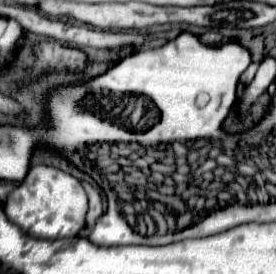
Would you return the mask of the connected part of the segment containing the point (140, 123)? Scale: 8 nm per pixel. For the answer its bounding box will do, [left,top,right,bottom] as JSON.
[44,32,248,192]

